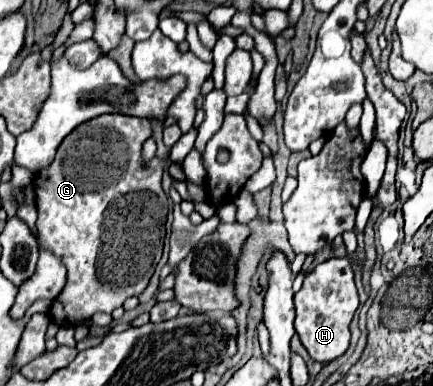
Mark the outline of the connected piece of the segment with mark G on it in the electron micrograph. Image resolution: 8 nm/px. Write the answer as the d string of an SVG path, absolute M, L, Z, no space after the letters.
M124 114L98 116L74 128L58 146L52 164L32 176L40 246L54 252L68 268L68 282L50 310L50 318L58 326L78 326L96 312L110 314L114 308L122 306L126 298L140 296L140 292L148 286L150 276L154 274L166 236L164 224L168 214L168 196L160 186L160 162L156 162L156 166L144 166L142 144L148 138L148 120Z

